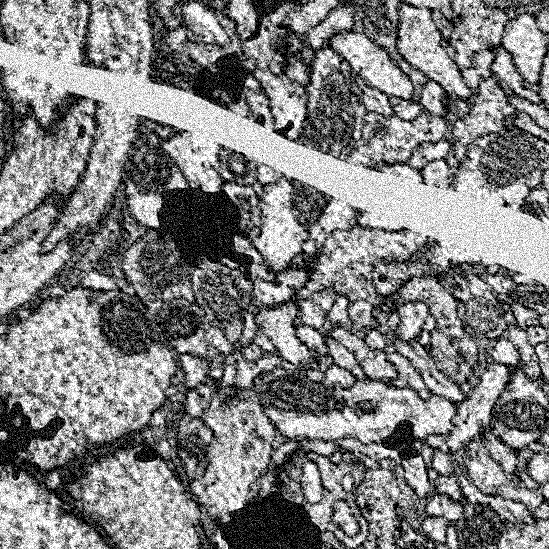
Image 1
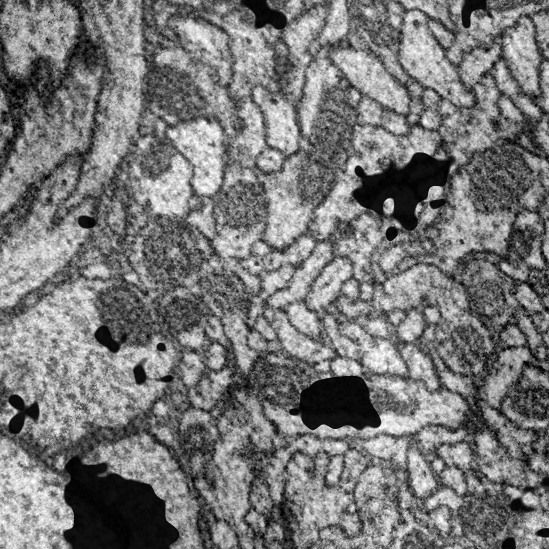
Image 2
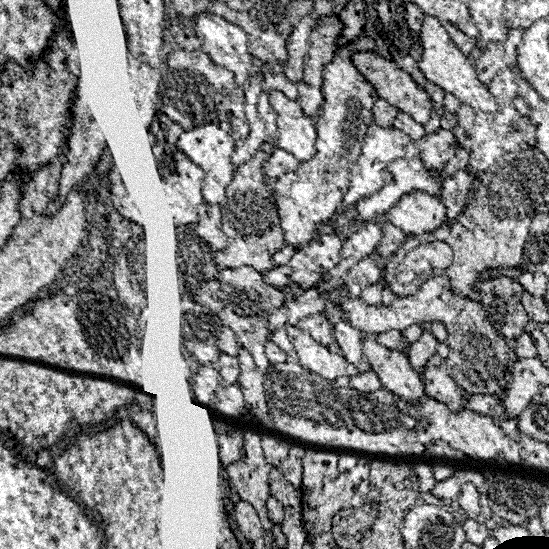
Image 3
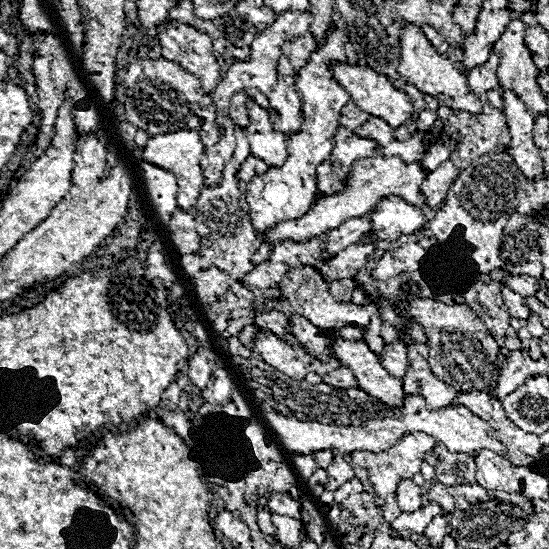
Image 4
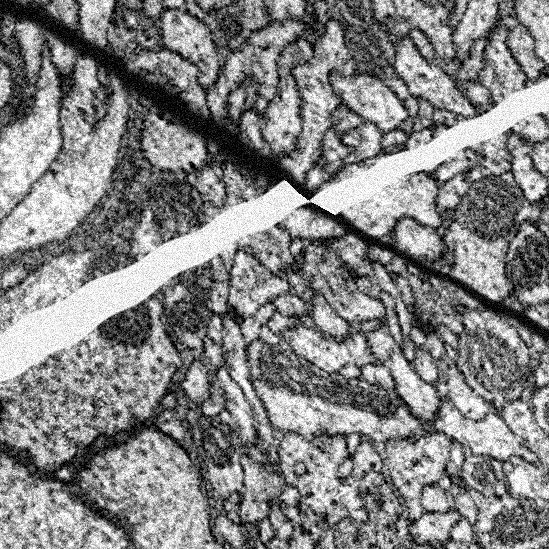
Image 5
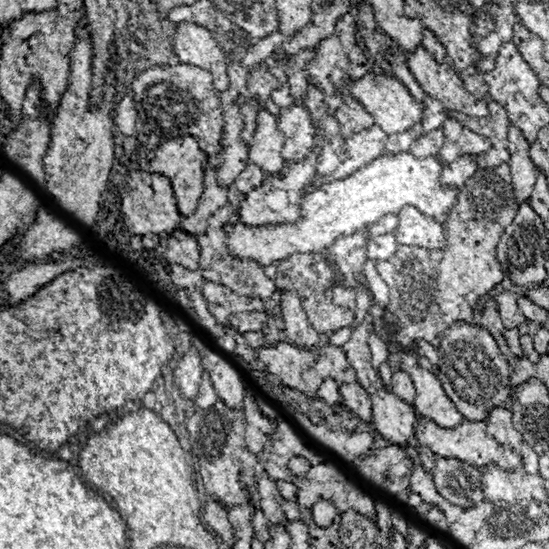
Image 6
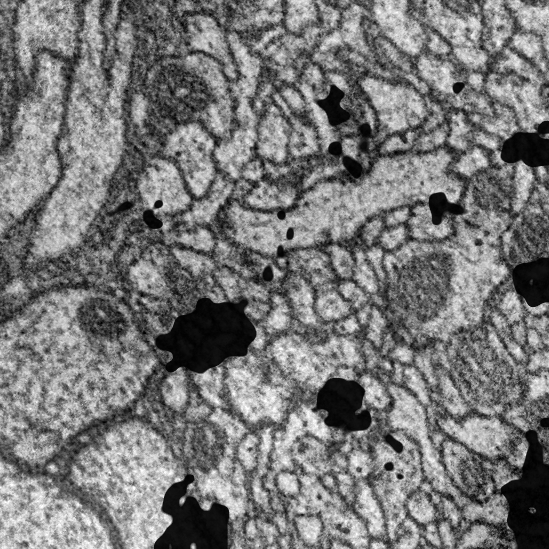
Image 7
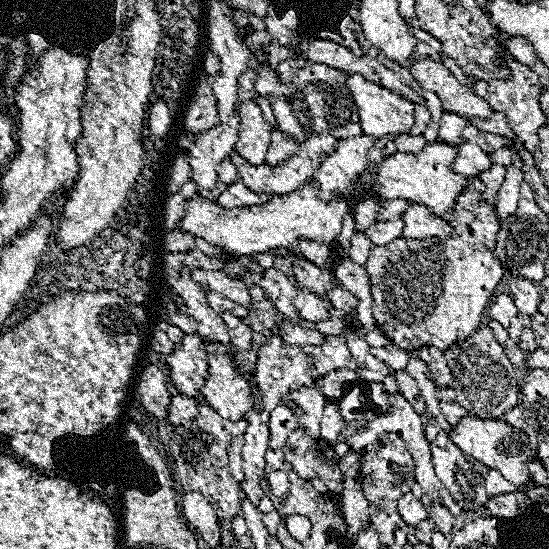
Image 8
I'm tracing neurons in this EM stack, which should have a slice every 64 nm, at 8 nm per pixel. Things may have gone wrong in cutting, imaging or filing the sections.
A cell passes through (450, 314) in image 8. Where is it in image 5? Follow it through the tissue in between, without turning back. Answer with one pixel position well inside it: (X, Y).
(487, 220)

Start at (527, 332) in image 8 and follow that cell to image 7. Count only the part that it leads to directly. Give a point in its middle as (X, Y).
(534, 341)

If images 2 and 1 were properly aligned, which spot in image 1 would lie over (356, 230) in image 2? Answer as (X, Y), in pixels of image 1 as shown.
(349, 246)

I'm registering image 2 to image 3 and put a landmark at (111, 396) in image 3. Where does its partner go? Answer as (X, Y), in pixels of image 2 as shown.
(123, 407)

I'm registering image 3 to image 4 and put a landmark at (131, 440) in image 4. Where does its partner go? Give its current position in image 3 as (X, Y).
(102, 440)

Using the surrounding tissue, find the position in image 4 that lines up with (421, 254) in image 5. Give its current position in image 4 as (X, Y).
(412, 235)

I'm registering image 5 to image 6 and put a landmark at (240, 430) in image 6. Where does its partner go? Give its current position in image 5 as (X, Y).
(246, 437)

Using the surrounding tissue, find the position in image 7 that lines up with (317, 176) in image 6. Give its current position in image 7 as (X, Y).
(322, 169)

